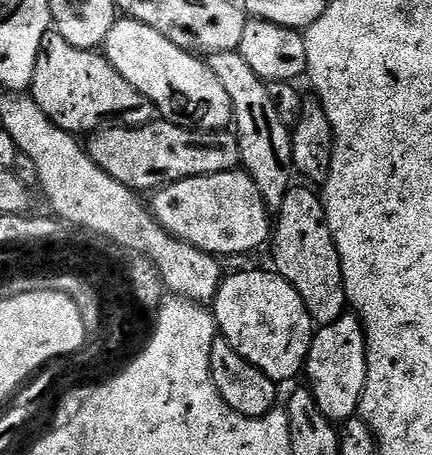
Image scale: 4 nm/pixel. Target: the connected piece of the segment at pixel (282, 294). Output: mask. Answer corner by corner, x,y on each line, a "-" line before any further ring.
267,270
267,272
238,272
235,276
227,275
217,294
214,295
212,315
221,339
227,340
232,350
240,354
240,358
252,362
252,366
256,366
256,370
260,370
268,378
283,382
282,380
294,380
297,376
303,375
306,359
314,341
316,325
304,306
304,298
300,298
300,294
296,294
292,285
277,272

